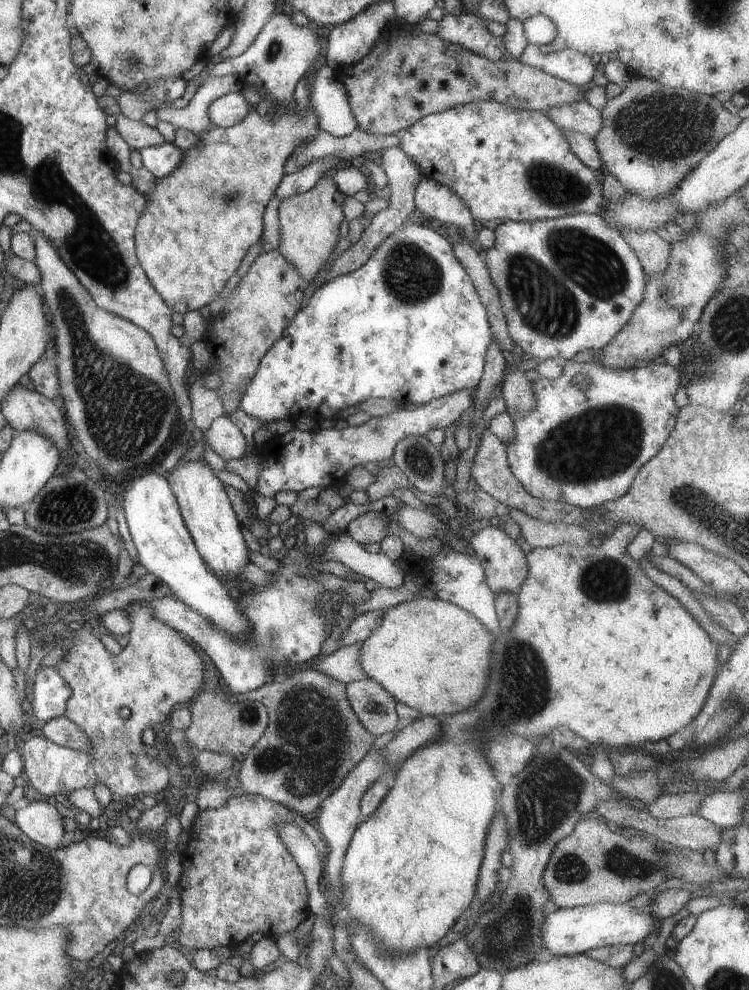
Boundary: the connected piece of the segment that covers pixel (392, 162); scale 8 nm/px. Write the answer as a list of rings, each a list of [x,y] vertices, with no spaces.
[[[399,147],[388,148],[381,153],[380,165],[378,166],[383,170],[388,180],[390,190],[388,206],[386,209],[376,212],[370,224],[367,228],[363,229],[359,235],[358,240],[354,244],[349,244],[348,247],[338,255],[333,265],[329,264],[329,268],[327,268],[329,272],[327,272],[324,282],[331,277],[336,277],[337,275],[342,275],[359,268],[387,236],[407,222],[407,216],[416,209],[414,206],[414,190],[417,183],[423,177],[418,170],[418,166]]]

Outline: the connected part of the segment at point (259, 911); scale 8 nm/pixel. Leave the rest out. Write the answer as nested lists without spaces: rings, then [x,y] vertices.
[[[235,792],[222,807],[197,811],[188,830],[185,849],[180,851],[182,871],[176,884],[181,911],[181,923],[177,928],[179,936],[175,935],[169,942],[176,940],[179,942],[177,946],[194,949],[232,948],[241,945],[253,932],[262,932],[263,936],[273,939],[280,937],[293,931],[308,916],[308,892],[304,876],[276,833],[278,825],[284,821],[290,821],[310,838],[319,850],[323,864],[327,854],[324,850],[327,848],[324,847],[324,840],[318,829],[313,828],[303,815],[289,811],[283,805],[262,796]]]

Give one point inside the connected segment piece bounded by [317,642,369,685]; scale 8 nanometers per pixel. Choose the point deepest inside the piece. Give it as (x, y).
(343, 665)

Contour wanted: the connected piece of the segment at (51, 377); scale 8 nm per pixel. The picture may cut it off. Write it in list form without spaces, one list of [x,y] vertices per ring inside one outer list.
[[[51,334],[45,352],[26,372],[29,376],[29,381],[34,386],[34,390],[51,400],[55,395],[59,396],[58,376],[56,375],[56,363],[54,362],[53,339],[54,335]]]

